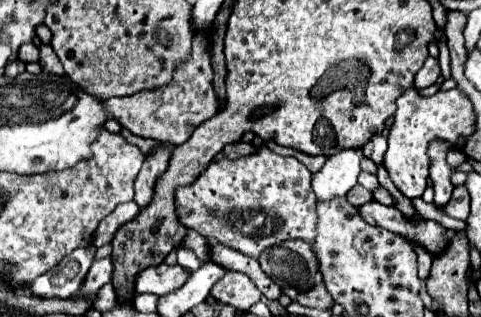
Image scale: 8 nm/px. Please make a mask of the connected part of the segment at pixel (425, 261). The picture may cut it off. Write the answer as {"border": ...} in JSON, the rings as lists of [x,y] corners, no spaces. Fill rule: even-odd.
{"border":[[[415,246],[415,252],[417,252],[417,256],[419,256],[419,278],[421,278],[421,280],[427,280],[427,274],[429,274],[429,270],[431,270],[433,258],[431,258],[423,248],[419,248],[419,246]]]}

